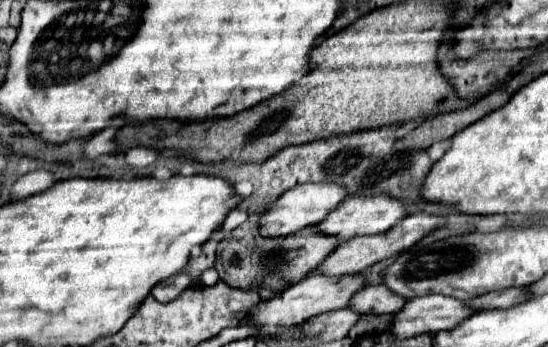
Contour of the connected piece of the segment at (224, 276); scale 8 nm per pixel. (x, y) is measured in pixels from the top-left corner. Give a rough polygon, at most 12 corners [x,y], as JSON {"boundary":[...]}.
{"boundary":[[304,227],[296,235],[224,241],[222,281],[250,289],[274,273],[302,281],[338,247]]}

